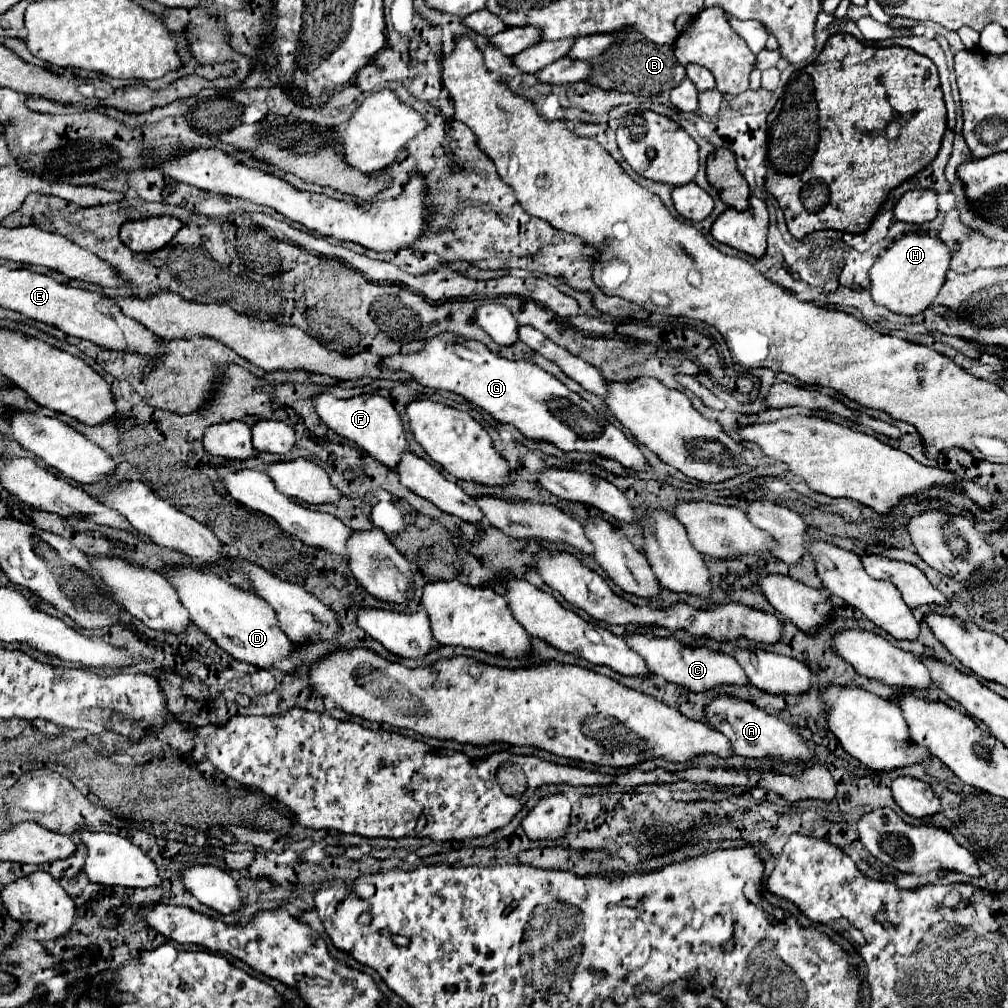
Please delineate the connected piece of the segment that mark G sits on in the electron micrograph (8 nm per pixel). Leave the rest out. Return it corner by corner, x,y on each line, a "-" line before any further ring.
442,333
428,339
420,353
384,357
384,365
394,371
410,373
420,385
462,395
488,411
496,421
514,425
532,441
552,443
566,453
596,453
634,471
654,471
634,441
600,415
588,401
532,361
508,361
478,341
466,341
452,333

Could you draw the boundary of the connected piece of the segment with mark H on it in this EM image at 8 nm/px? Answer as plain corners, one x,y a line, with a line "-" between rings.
916,233
904,235
902,239
894,241
890,251
886,249
886,253
874,261
870,269
870,295
874,303
886,307
892,313
918,315
932,305
944,283
948,265
950,251
938,237

